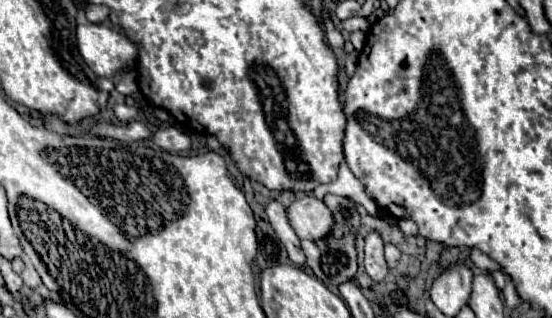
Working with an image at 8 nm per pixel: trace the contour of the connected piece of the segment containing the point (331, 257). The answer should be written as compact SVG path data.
M326 194L324 204L330 208L330 212L334 216L332 232L326 238L320 238L320 240L302 240L302 250L306 254L310 270L316 274L316 278L322 280L324 284L336 284L338 286L338 284L346 282L346 278L340 278L340 276L348 276L350 260L358 260L356 232L360 228L360 214L356 210L356 204L348 198L344 198L344 196Z

